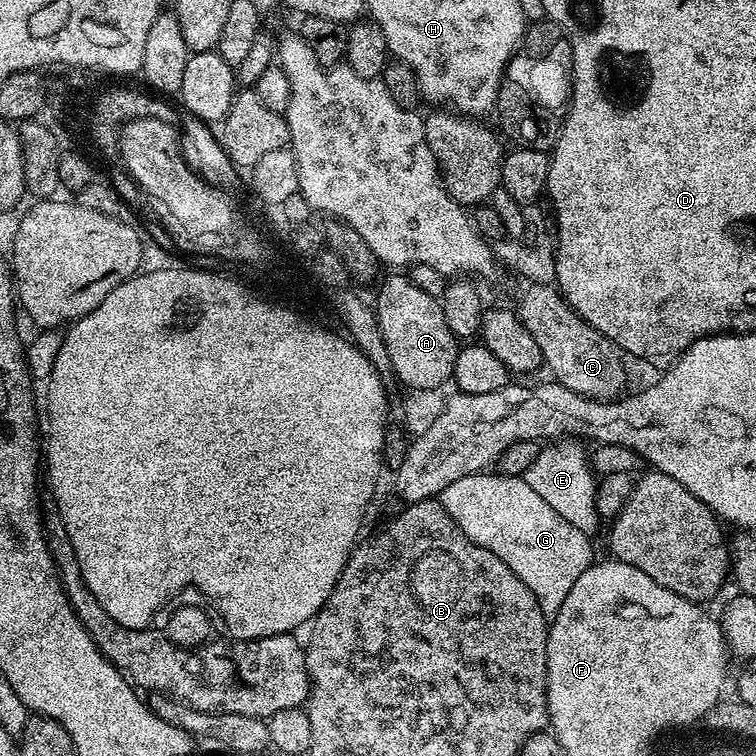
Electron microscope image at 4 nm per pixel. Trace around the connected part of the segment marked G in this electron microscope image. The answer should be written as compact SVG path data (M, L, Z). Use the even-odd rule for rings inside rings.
M501 472L490 473L466 475L457 482L452 482L440 492L438 497L440 504L450 514L464 536L470 538L480 548L497 554L498 558L506 562L522 582L526 582L527 588L538 602L539 609L542 610L544 619L551 622L562 608L571 587L578 582L579 575L584 574L594 562L591 537L571 525L562 514L543 501L539 493L531 489L523 475L508 476Z

